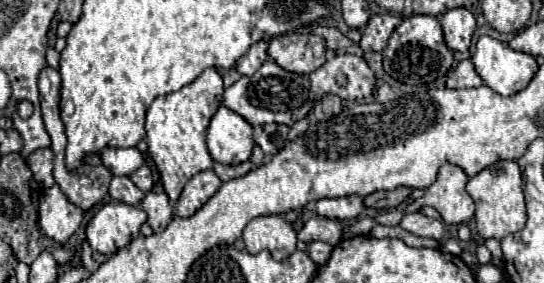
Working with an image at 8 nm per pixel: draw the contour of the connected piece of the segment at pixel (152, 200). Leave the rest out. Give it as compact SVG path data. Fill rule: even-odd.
M147 192L141 202L141 210L147 214L147 224L153 228L153 232L163 232L173 220L173 208L169 206L165 192Z

